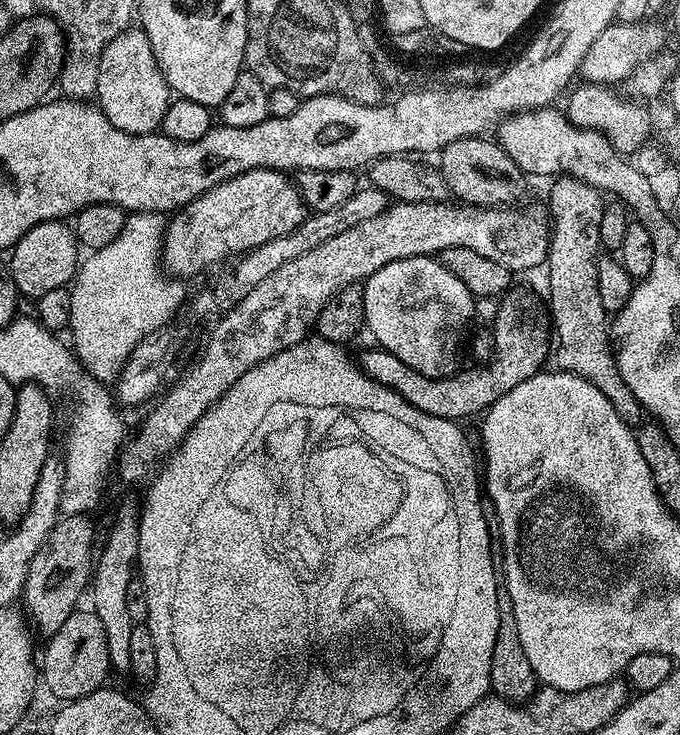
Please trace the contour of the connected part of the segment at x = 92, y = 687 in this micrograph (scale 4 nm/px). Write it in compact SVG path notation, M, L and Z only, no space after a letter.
M77 610L58 626L58 630L47 637L48 649L42 660L42 684L49 688L60 702L77 700L86 694L96 692L105 687L104 680L110 673L112 663L106 646L106 630L102 630L102 622L98 622L96 613L91 610Z

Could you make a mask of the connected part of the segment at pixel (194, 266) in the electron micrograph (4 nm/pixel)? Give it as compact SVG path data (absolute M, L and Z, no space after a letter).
M255 168L231 176L220 184L215 184L208 192L204 192L196 200L192 200L184 209L177 211L167 221L163 236L162 264L173 277L187 278L196 276L203 268L224 260L227 256L239 257L257 248L260 244L270 242L270 238L278 238L282 234L290 234L303 222L306 205L297 185L287 180L283 171L275 168Z

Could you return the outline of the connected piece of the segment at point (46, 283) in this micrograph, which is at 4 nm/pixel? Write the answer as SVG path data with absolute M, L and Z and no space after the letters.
M63 219L47 220L22 234L18 243L10 249L12 260L7 261L17 293L21 297L39 298L49 290L68 288L76 279L78 265L82 260L82 249L76 243L76 233L71 223Z

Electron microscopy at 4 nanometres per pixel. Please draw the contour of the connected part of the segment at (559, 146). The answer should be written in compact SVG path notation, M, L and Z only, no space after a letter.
M557 107L535 108L527 113L509 115L497 125L497 130L497 143L502 145L526 176L531 176L531 174L534 176L550 176L549 178L559 175L571 176L601 192L610 192L616 195L613 197L624 203L634 218L638 217L640 212L648 212L648 208L659 208L650 186L649 175L646 172L642 173L628 163L630 161L621 156L605 133L591 128L577 127L569 121L567 113L561 109L558 111Z

